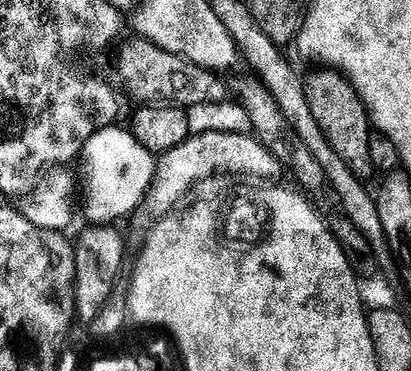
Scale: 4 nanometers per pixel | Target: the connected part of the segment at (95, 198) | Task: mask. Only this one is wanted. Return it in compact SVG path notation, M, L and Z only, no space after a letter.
M109 129L95 131L93 137L83 146L79 155L80 186L84 188L84 214L91 225L109 225L130 215L139 205L142 206L152 184L151 175L136 169L132 159L124 151L131 139L120 132L113 138Z

